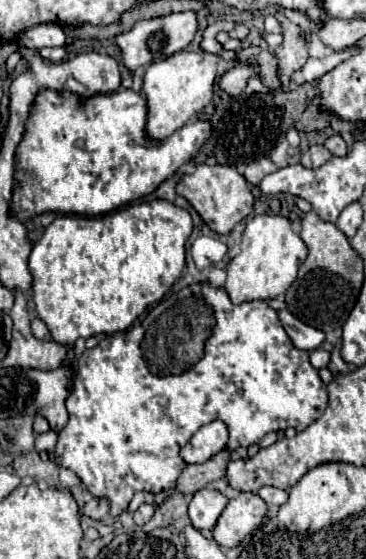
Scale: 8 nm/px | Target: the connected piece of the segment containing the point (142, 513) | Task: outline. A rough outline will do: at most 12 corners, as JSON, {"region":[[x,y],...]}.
{"region":[[143,504],[134,512],[134,521],[142,526],[155,512],[154,505]]}

